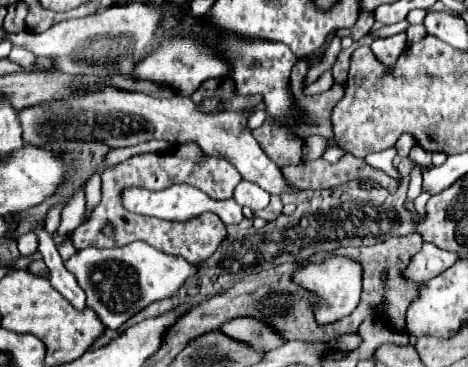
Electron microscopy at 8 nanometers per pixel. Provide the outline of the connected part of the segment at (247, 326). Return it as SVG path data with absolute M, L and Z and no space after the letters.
M248 317L226 321L220 327L220 331L226 333L228 337L242 339L242 341L248 341L252 345L260 345L266 351L276 349L276 347L282 345L282 339L280 339L280 335L274 329L270 329L268 325L264 325L264 323L256 321L256 319L248 319Z

